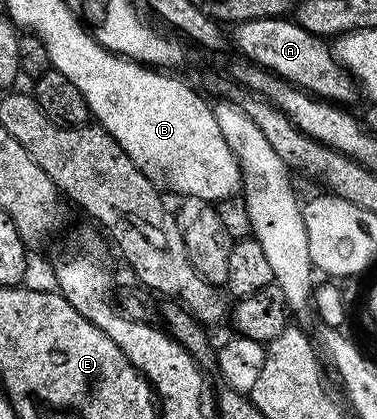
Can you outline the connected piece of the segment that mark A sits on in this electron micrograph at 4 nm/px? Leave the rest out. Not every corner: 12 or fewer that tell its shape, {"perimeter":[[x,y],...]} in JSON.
{"perimeter":[[290,17],[234,23],[246,61],[336,104],[355,79]]}

